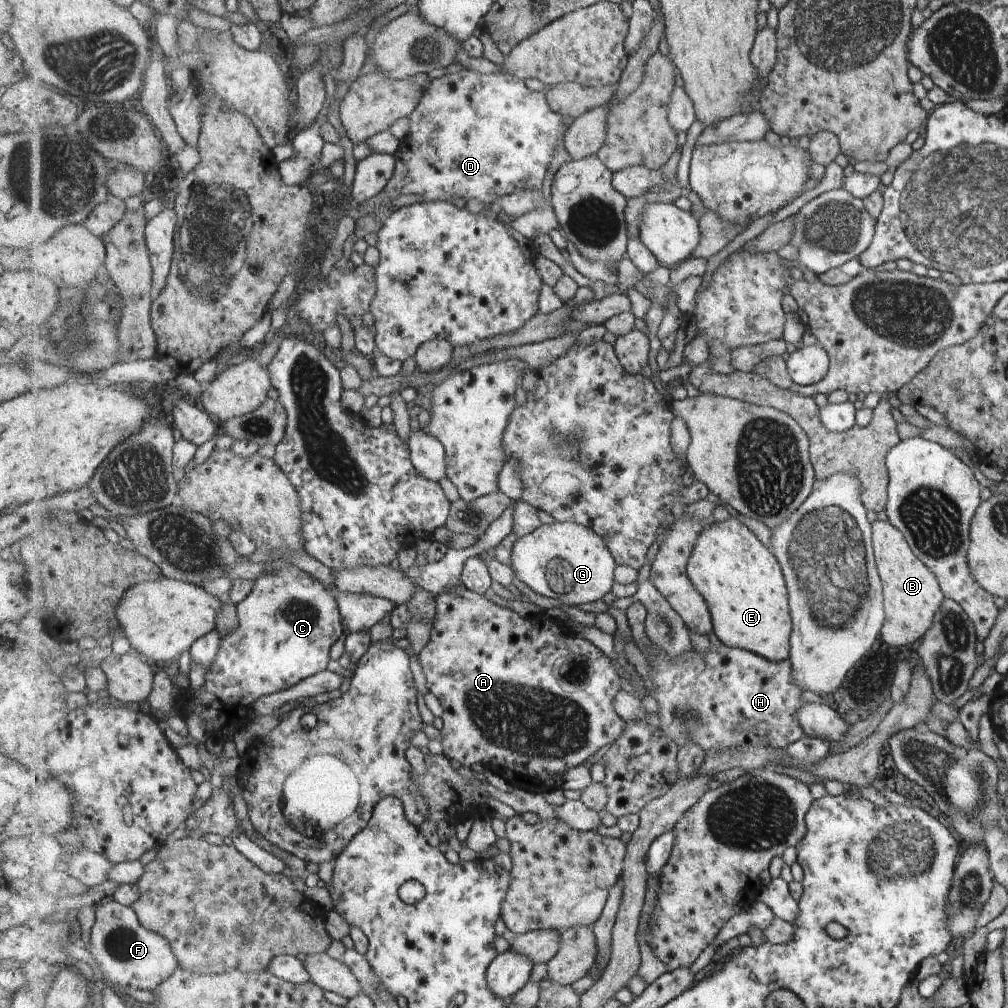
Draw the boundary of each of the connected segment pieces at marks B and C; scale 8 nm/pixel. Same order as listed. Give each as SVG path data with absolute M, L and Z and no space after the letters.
M873 519L873 524L874 536L872 540L875 546L875 565L877 566L878 576L881 578L883 586L885 586L883 588L883 601L885 602L885 609L883 610L884 624L882 628L879 628L879 634L877 634L875 640L881 640L890 647L906 646L907 648L913 648L929 631L945 597L943 597L937 578L911 553L910 546L906 544L902 534L893 525L888 524L887 521L880 522Z
M274 562L272 567L274 570L255 581L255 589L238 605L240 628L237 637L222 640L219 657L205 674L205 684L198 691L188 687L175 692L177 708L173 708L174 714L184 717L197 715L197 726L205 728L204 744L209 754L223 757L223 745L229 736L234 736L237 730L249 732L249 706L253 708L258 699L295 687L299 682L328 669L332 662L333 646L346 636L332 588L327 589L325 584L299 570L297 566Z

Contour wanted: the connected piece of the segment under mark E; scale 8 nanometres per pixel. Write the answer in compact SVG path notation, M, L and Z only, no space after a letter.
M732 517L699 536L687 573L710 607L716 636L725 645L749 650L770 662L790 659L794 621L782 565L745 524Z

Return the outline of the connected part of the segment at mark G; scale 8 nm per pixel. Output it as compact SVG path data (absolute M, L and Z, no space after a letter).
M556 520L552 524L542 525L536 532L519 538L512 556L512 569L519 580L535 593L543 597L557 599L564 605L575 607L597 602L605 594L610 594L613 586L615 586L615 568L617 568L618 563L614 560L603 538L593 529L587 528L586 525Z

